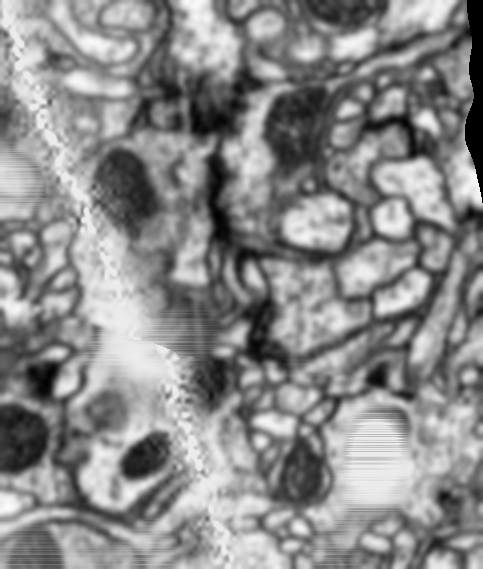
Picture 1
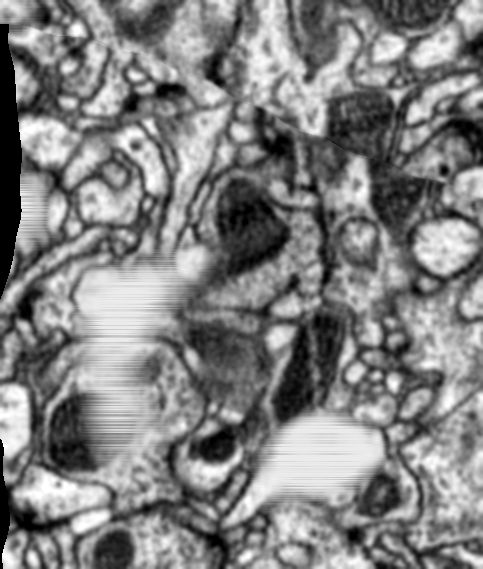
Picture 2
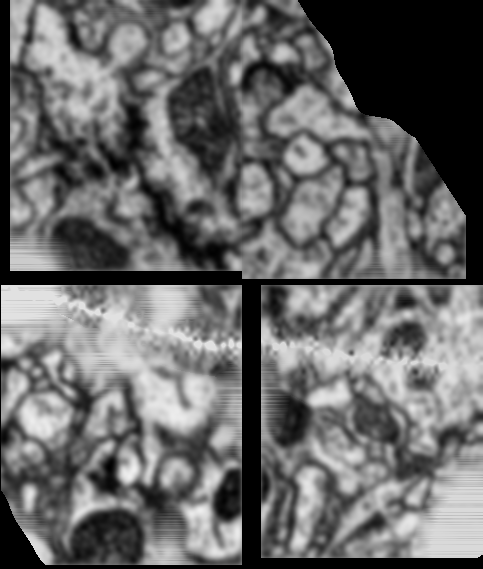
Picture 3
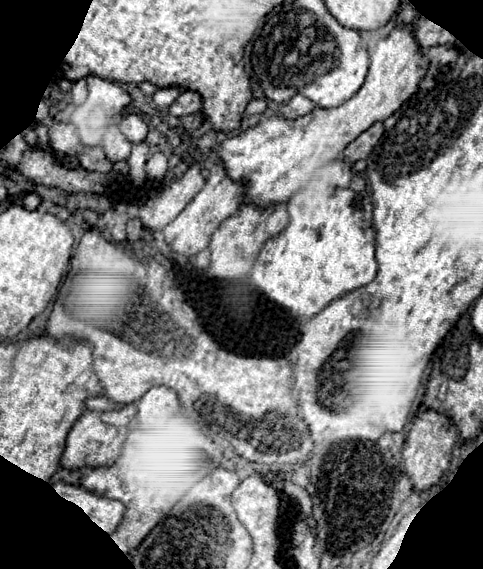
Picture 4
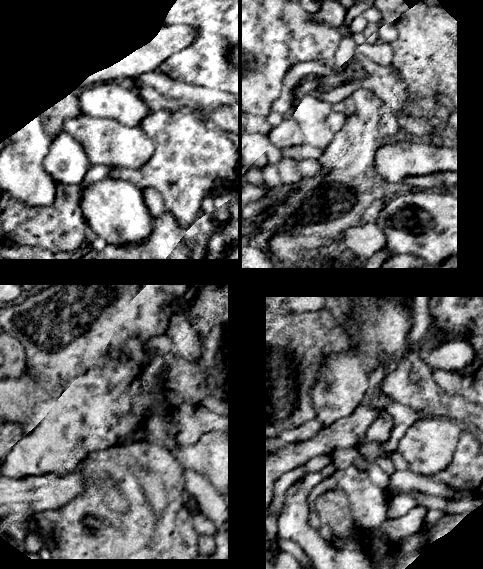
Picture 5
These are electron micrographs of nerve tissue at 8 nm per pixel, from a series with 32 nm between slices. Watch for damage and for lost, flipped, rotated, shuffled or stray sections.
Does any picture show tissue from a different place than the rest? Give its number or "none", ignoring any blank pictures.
4

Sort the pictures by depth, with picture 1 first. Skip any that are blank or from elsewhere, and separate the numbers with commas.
1, 3, 5, 2

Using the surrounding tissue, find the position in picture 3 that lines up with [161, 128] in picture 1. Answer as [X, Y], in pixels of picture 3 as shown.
[84, 182]

